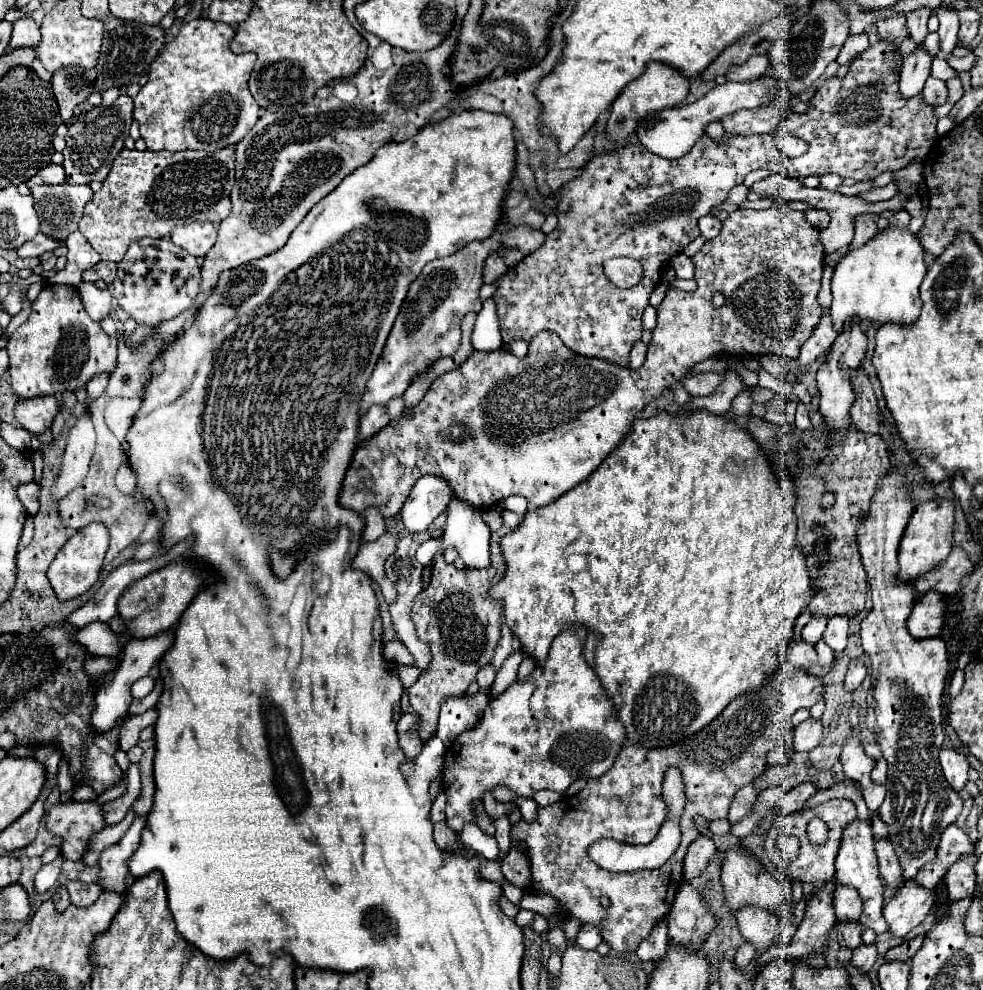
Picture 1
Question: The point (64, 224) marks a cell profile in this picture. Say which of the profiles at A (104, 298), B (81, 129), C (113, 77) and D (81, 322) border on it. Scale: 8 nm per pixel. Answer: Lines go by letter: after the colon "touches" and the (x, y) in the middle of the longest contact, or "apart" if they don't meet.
A: apart
B: touches (75, 184)
C: apart
D: apart

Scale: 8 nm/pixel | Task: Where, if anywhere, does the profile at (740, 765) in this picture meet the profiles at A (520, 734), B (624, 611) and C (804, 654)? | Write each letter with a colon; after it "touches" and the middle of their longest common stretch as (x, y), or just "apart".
A: touches (609, 768)
B: touches (711, 720)
C: touches (797, 667)

